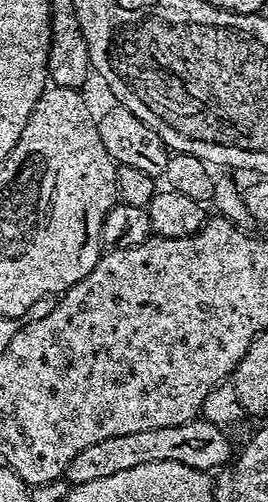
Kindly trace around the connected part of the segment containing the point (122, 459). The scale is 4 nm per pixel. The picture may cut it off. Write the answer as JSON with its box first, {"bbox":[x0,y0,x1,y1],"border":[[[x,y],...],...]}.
{"bbox":[65,416,233,486],"border":[[[200,416],[194,422],[177,424],[173,428],[149,428],[146,432],[129,432],[125,436],[97,440],[97,444],[85,448],[85,452],[77,452],[77,456],[69,460],[65,478],[71,486],[80,486],[89,484],[89,480],[101,480],[105,476],[137,468],[137,464],[151,464],[157,460],[173,460],[191,468],[211,472],[216,468],[226,467],[232,461],[233,450],[231,454],[231,442],[227,439],[227,434],[224,427],[215,426]]]}

